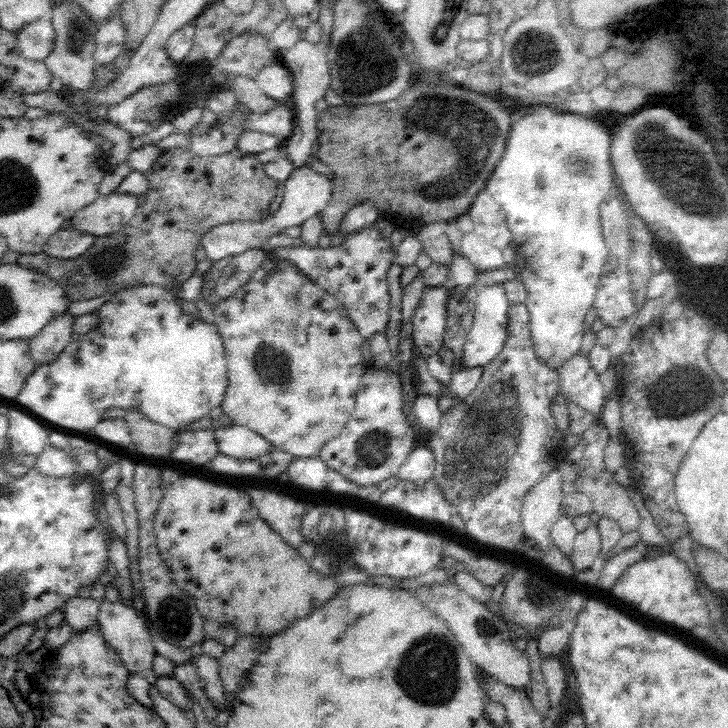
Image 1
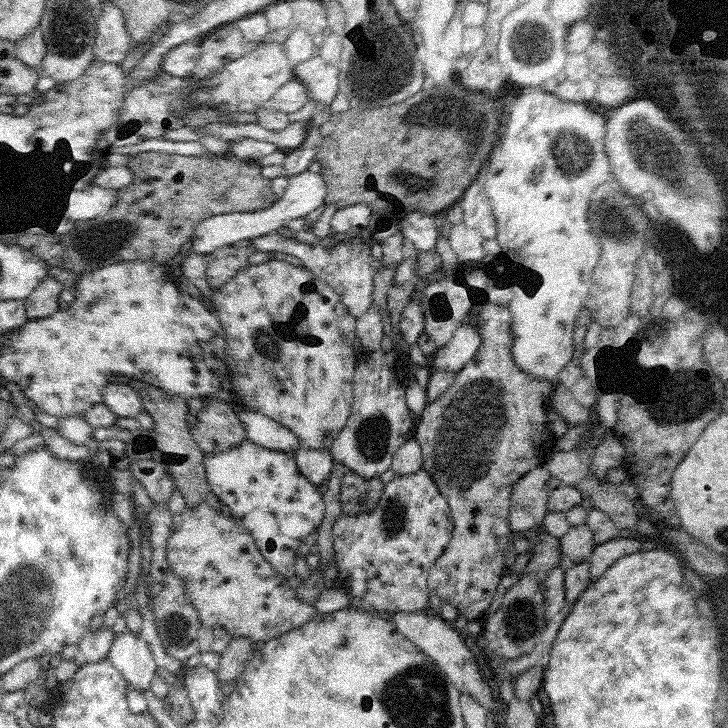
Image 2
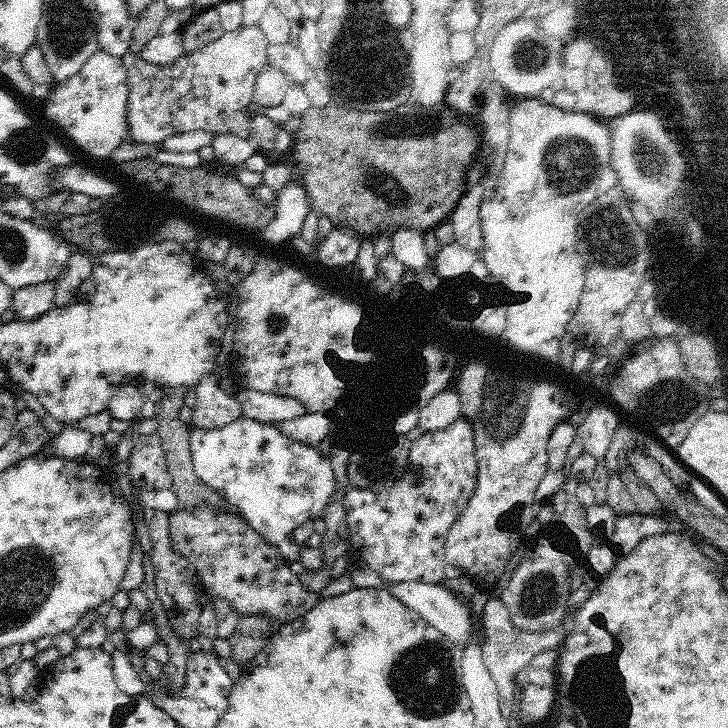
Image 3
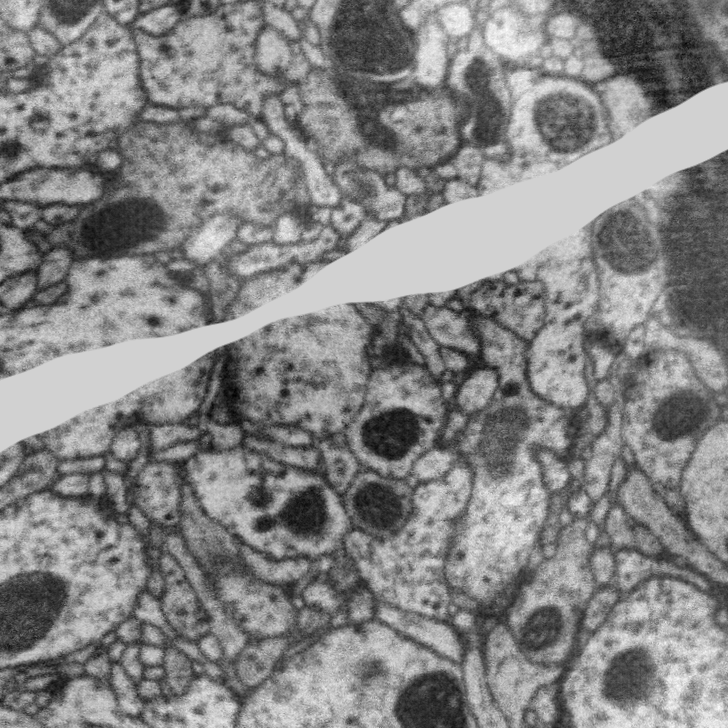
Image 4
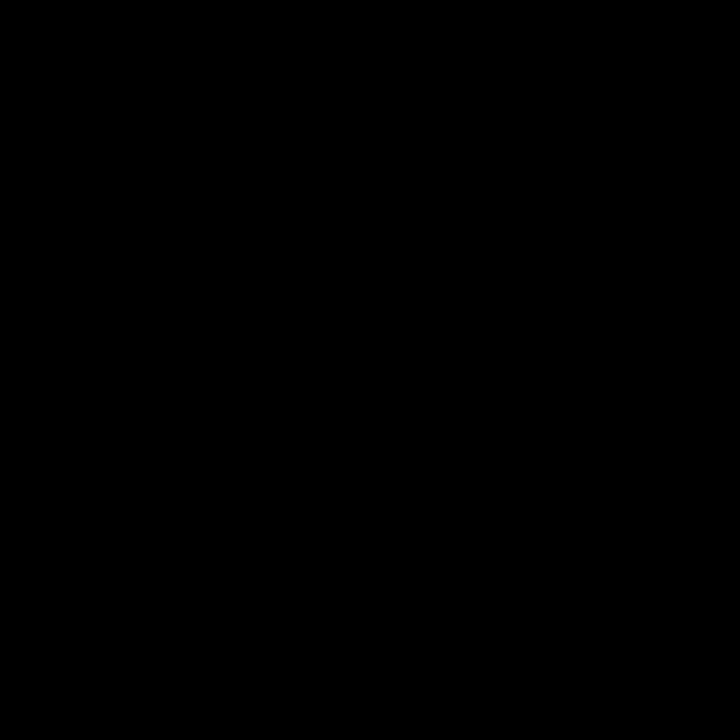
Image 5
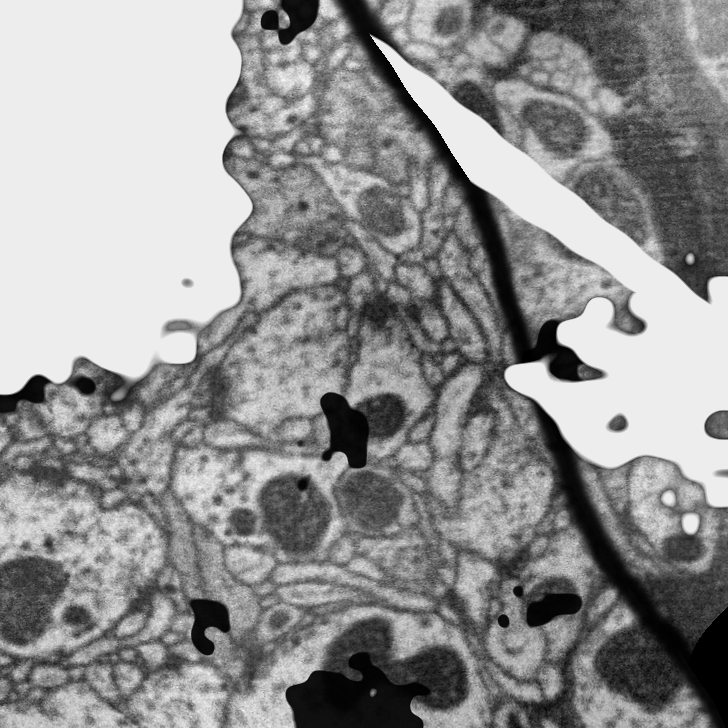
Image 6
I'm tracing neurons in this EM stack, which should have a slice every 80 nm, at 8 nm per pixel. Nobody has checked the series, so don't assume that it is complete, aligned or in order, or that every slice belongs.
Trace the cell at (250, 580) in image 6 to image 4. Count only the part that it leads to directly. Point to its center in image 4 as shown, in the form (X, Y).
(284, 572)

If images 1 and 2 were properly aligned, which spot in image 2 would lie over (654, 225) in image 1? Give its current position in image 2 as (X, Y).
(651, 217)

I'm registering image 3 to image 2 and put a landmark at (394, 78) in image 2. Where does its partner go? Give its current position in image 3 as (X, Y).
(377, 81)

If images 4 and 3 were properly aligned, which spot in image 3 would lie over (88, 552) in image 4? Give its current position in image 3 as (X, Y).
(85, 519)

